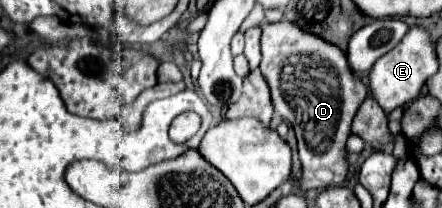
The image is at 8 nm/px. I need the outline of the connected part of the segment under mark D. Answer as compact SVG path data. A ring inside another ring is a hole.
M259 22L261 26L261 74L271 90L275 112L287 120L299 142L303 164L301 190L337 186L347 176L345 142L351 134L351 122L357 108L367 98L367 86L349 70L345 54L323 38L281 22ZM331 82L337 82L333 88Z

